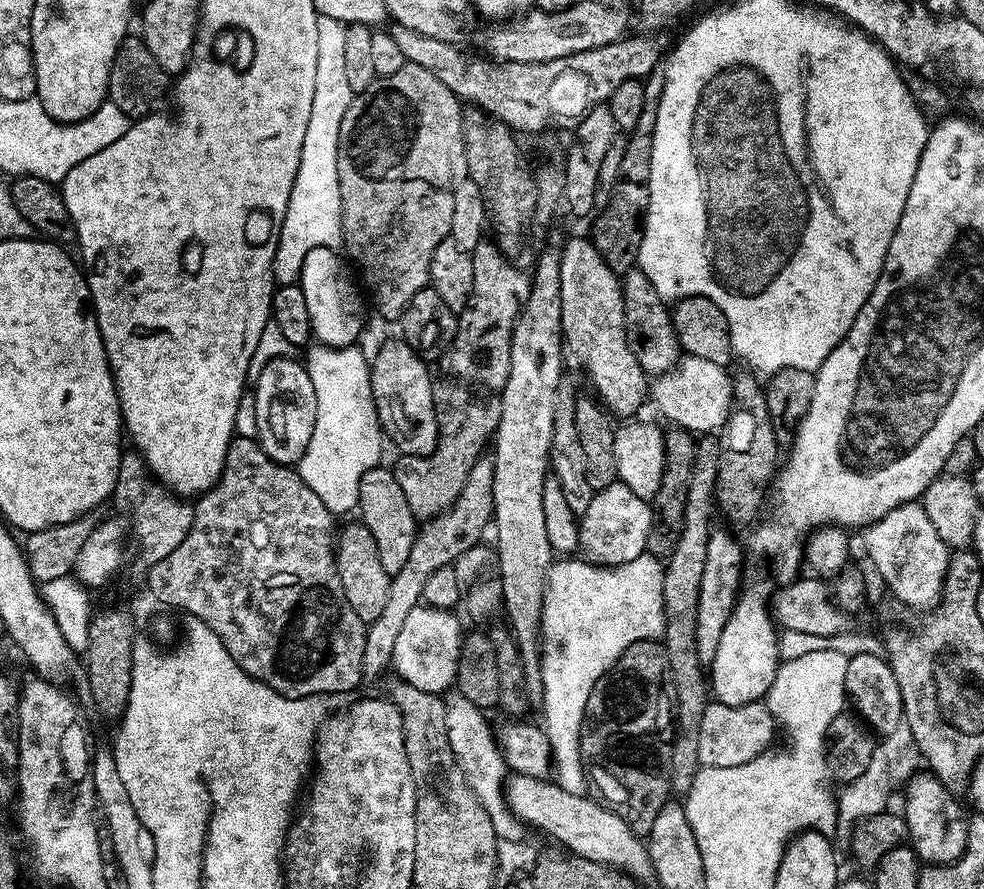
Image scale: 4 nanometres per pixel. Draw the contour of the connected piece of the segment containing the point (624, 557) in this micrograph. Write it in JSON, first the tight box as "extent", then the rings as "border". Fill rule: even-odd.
{"extent":[578,482,654,566],"border":[[[617,482],[600,492],[592,493],[590,506],[586,506],[578,523],[579,551],[591,563],[601,566],[625,564],[634,562],[634,558],[641,556],[647,549],[648,535],[654,523],[654,508],[649,501],[638,498],[638,494],[630,490],[630,486]]]}

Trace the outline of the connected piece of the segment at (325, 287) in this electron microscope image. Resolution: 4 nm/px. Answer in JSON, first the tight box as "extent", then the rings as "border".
{"extent":[298,248,366,348],"border":[[[334,248],[310,250],[310,254],[306,254],[302,262],[298,283],[302,294],[306,294],[306,310],[310,310],[313,337],[328,348],[353,347],[359,341],[356,339],[364,328],[366,300],[362,295],[361,285],[353,269],[346,263],[345,257]]]}

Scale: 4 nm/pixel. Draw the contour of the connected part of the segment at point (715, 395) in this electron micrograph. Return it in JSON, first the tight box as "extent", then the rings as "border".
{"extent":[649,354,734,436],"border":[[[686,354],[670,371],[663,372],[651,381],[649,397],[675,427],[702,436],[712,434],[712,431],[721,431],[727,424],[734,406],[734,380],[731,380],[727,372],[721,364]]]}

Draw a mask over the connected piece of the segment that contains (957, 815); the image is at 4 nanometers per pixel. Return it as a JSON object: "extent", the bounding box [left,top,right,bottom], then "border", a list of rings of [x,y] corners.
{"extent":[902,770,968,865],"border":[[[920,770],[909,777],[904,792],[902,817],[910,847],[925,865],[952,864],[964,852],[968,841],[968,821],[955,795],[931,771]]]}

